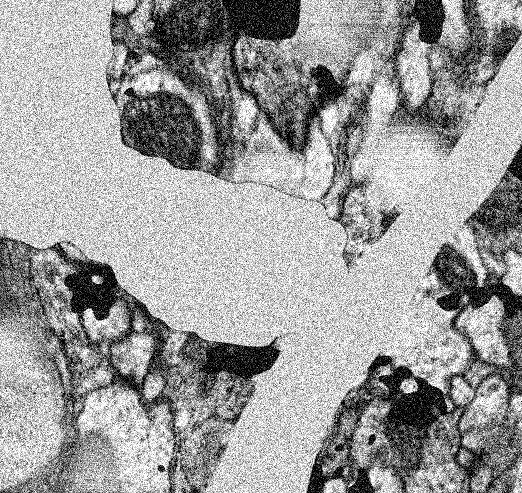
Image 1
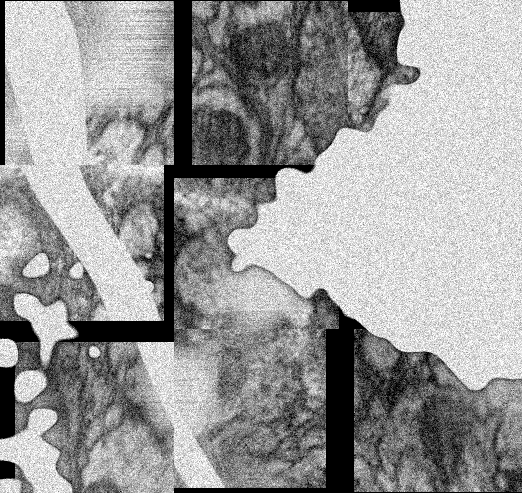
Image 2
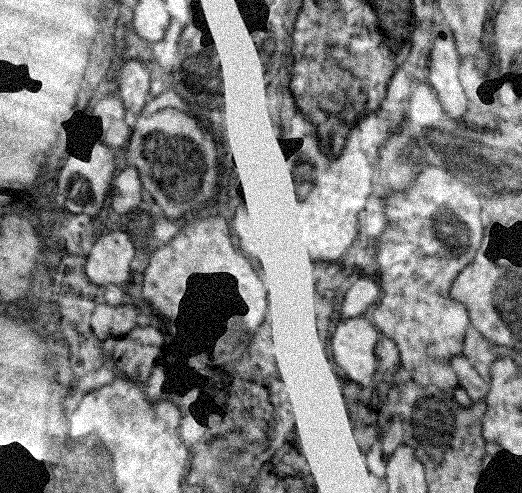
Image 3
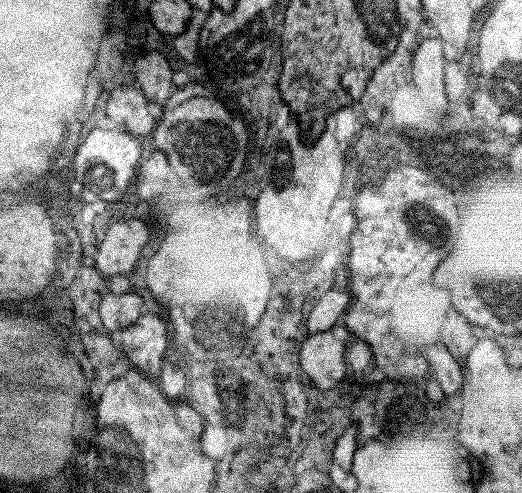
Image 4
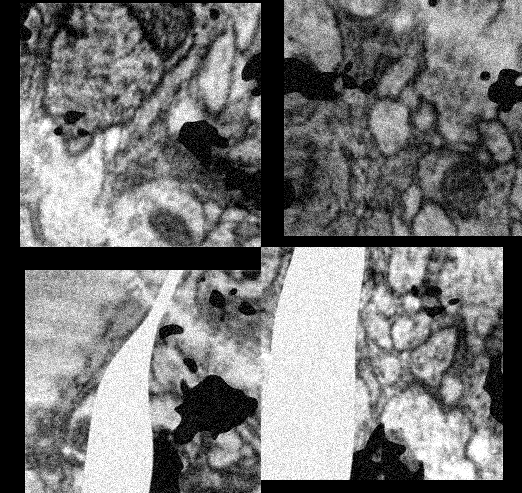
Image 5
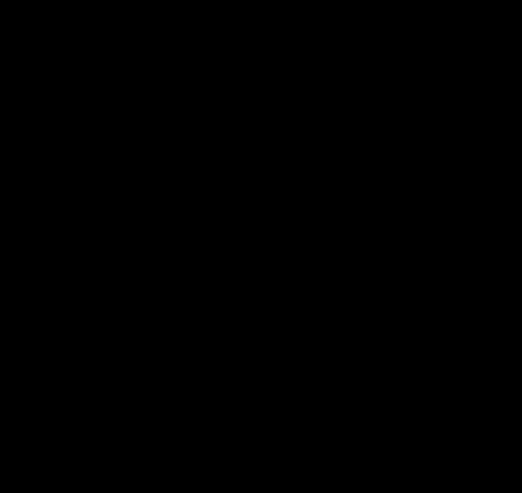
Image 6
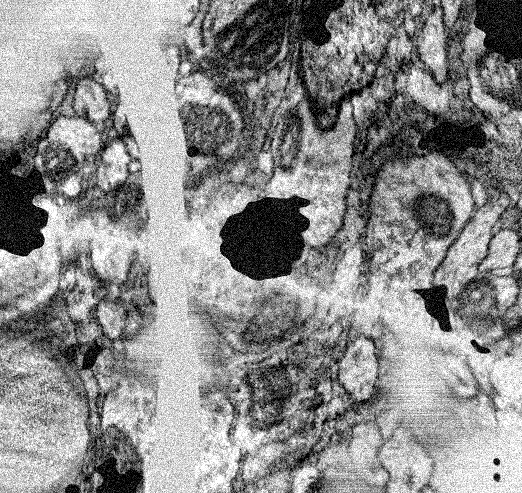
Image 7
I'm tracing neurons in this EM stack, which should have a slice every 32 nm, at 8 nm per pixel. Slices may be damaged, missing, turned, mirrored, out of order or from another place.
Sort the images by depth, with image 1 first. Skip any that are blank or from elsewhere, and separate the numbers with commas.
1, 2, 3, 4, 5, 7

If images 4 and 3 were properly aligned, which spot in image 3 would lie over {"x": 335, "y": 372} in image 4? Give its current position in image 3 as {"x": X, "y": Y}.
{"x": 365, "y": 367}

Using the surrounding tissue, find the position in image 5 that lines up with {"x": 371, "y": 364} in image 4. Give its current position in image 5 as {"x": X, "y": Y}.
{"x": 433, "y": 131}

